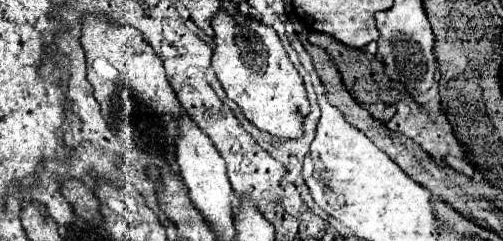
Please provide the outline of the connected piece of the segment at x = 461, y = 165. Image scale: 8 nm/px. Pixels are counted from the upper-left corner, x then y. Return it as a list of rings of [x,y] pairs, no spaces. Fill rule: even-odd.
[[[445,157],[445,163],[447,165],[451,165],[455,171],[459,171],[459,173],[465,173],[465,175],[473,175],[473,167],[465,161],[465,159],[455,159],[455,157]]]

